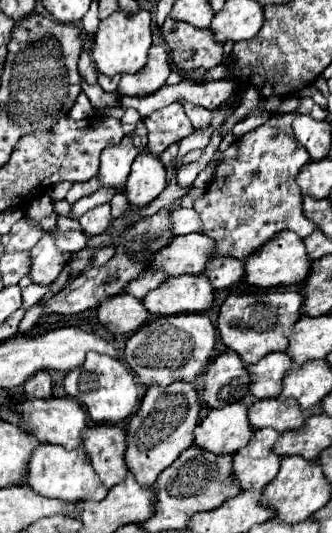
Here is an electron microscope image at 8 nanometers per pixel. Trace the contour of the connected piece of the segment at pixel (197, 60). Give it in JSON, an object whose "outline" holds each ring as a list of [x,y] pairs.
{"outline":[[[166,18],[162,24],[162,40],[170,50],[172,62],[182,74],[222,64],[222,44],[212,38],[208,28],[190,28],[190,24],[178,24],[176,20]]]}

